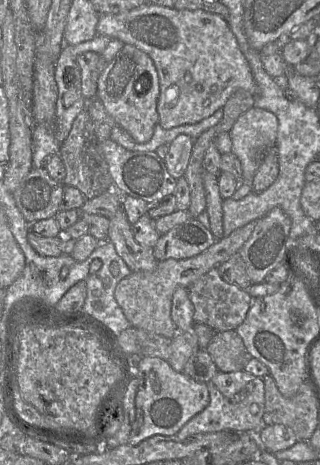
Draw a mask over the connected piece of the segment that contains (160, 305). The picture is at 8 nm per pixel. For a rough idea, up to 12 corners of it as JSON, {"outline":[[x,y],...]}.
{"outline":[[252,221],[188,259],[131,272],[114,291],[132,327],[178,330],[172,296],[240,251]]}

